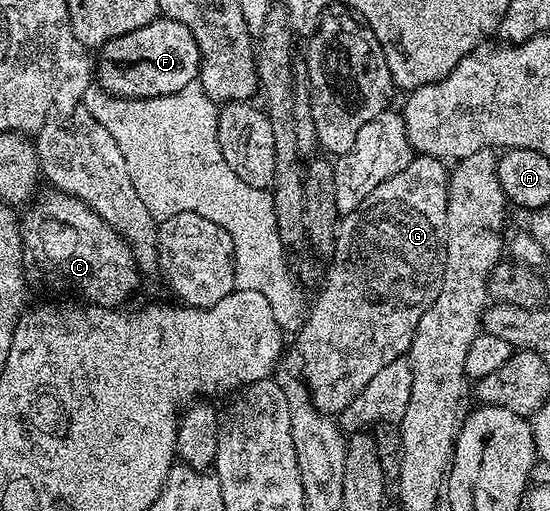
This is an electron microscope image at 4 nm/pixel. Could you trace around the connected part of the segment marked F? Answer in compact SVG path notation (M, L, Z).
M163 17L156 18L150 25L142 25L142 29L134 29L106 41L99 48L98 55L101 63L95 68L95 78L109 96L117 99L157 99L173 95L193 86L200 73L200 50L194 41L194 33L190 33L186 25Z

